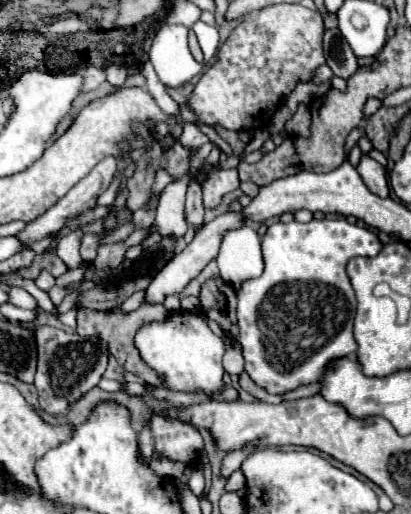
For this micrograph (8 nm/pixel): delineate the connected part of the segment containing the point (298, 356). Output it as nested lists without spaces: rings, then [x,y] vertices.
[[[312,219],[308,223],[272,223],[262,237],[264,273],[252,281],[244,281],[238,289],[238,325],[240,345],[246,361],[246,373],[252,381],[268,393],[286,393],[300,385],[314,383],[322,377],[332,359],[356,353],[356,339],[352,333],[356,315],[356,297],[346,275],[346,263],[352,257],[374,257],[382,249],[376,233],[352,225],[346,219]]]

